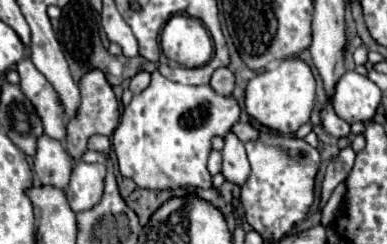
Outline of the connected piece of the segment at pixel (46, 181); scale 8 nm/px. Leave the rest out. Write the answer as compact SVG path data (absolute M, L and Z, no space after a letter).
M41 136L37 142L37 154L33 160L33 170L43 186L55 186L65 190L69 176L73 172L73 158L65 152L59 140Z

